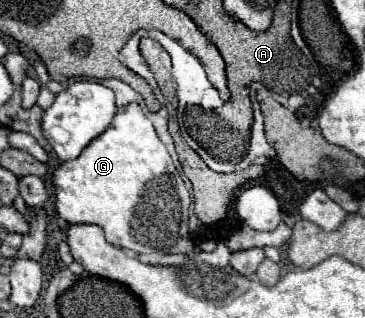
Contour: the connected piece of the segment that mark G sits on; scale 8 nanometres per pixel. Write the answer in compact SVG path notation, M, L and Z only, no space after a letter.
M137 103L127 105L113 117L109 129L95 137L77 159L65 161L57 167L53 175L53 187L57 197L57 213L63 221L71 225L93 223L105 231L105 237L111 245L131 249L137 253L187 253L193 259L207 261L211 267L227 267L231 251L223 241L217 243L217 253L203 255L193 253L193 241L189 239L188 217L191 204L191 194L187 191L183 179L179 177L171 155L167 153L165 145L159 141L153 123L147 119L143 109Z

